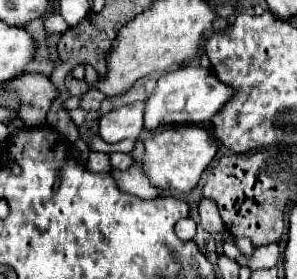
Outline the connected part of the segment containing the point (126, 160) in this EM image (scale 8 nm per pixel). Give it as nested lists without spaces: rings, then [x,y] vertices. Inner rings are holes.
[[[121,152],[111,154],[111,166],[117,170],[127,170],[131,166],[131,162],[133,162],[131,154],[121,154]]]

